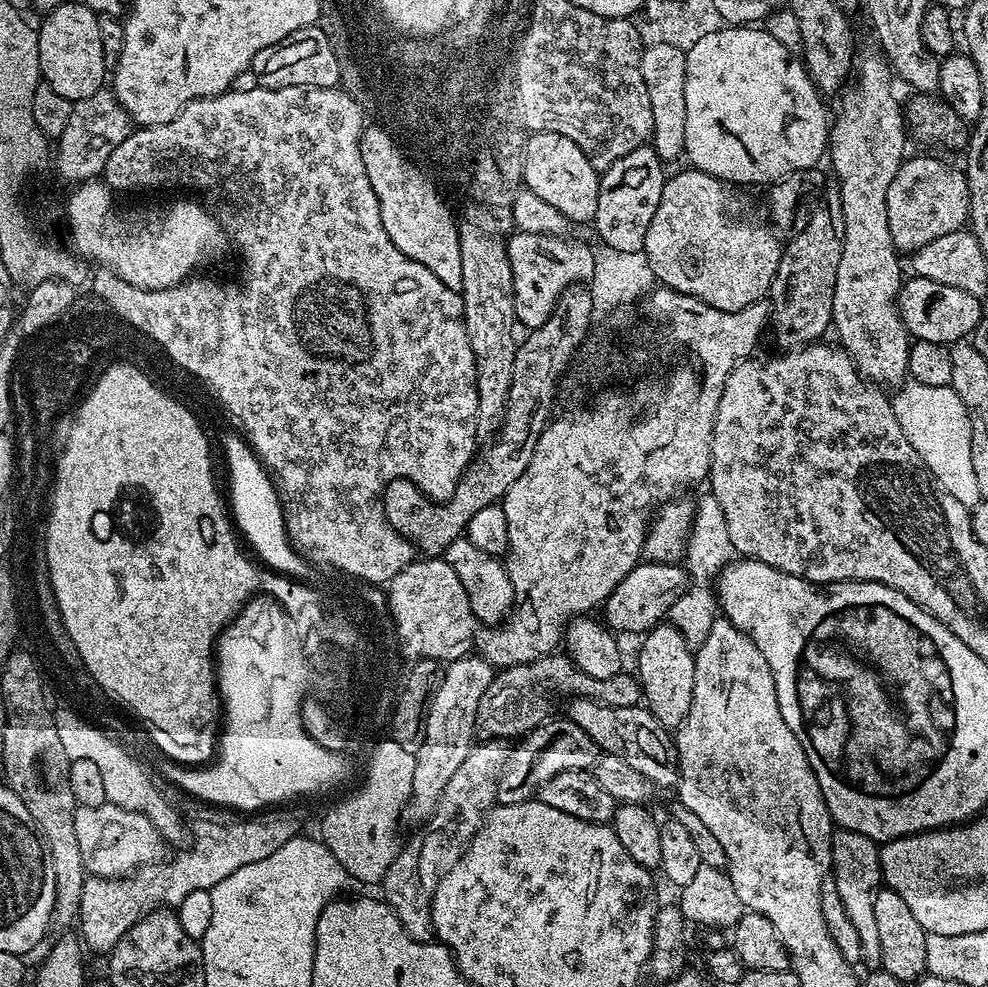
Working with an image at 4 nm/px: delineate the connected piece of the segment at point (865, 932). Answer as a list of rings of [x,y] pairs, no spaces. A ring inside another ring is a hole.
[[[837,827],[832,833],[830,879],[838,886],[838,895],[842,898],[842,906],[846,906],[846,915],[850,917],[850,923],[853,924],[854,930],[858,930],[858,939],[862,941],[861,961],[865,965],[868,963],[869,969],[879,969],[882,946],[878,943],[878,925],[874,919],[874,898],[882,887],[882,873],[880,871],[880,848],[877,841],[866,838],[866,834],[858,834],[854,830]]]

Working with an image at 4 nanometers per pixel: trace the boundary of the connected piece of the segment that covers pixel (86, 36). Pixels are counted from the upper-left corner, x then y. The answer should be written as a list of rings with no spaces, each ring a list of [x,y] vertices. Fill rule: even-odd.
[[[62,2],[38,24],[38,54],[43,83],[54,86],[62,98],[78,101],[90,98],[106,84],[102,58],[102,37],[98,35],[98,15],[79,2]]]

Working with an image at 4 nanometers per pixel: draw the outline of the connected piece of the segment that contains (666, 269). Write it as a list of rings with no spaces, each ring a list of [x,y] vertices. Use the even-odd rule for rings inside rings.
[[[688,166],[685,167],[685,169],[685,172],[676,172],[673,176],[671,173],[671,175],[665,179],[664,185],[662,186],[662,202],[658,202],[658,210],[654,210],[654,219],[650,221],[650,230],[646,230],[646,242],[644,243],[643,251],[650,260],[650,267],[655,279],[665,288],[672,288],[676,292],[698,298],[718,310],[737,312],[751,304],[761,303],[772,291],[774,274],[778,270],[778,262],[784,253],[781,237],[774,231],[773,225],[766,219],[765,213],[761,211],[761,209],[760,213],[750,201],[743,200],[743,198],[736,193],[739,191],[737,191],[733,185],[726,184],[724,181],[714,178],[710,174],[706,174],[697,168]]]

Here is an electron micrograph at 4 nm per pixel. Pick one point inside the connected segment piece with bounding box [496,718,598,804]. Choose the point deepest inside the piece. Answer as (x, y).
(556, 745)

